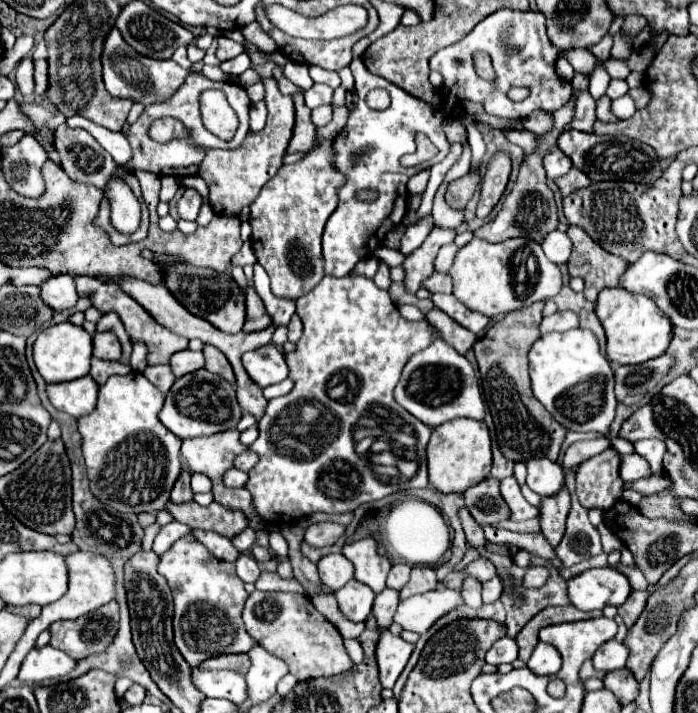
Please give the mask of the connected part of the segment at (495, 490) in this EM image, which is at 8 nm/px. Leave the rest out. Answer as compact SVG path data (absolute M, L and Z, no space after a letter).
M484 479L482 483L464 491L464 503L470 515L478 523L496 525L500 521L510 519L510 509L500 495L500 481L498 479Z

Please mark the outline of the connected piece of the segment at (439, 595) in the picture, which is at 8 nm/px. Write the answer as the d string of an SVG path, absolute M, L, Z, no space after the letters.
M434 589L422 595L414 595L406 601L400 601L398 611L394 615L394 623L398 623L406 631L426 633L436 619L462 605L462 597L452 589Z

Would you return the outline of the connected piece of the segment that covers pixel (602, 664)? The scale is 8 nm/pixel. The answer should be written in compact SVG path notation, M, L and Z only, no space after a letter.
M616 639L606 641L594 655L594 667L602 669L602 671L614 671L614 669L622 669L626 665L628 659L628 647L624 643L618 643Z

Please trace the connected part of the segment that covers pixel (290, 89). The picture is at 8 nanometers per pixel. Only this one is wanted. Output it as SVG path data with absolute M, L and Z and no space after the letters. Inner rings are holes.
M276 67L276 69L274 69L274 79L278 81L280 91L282 91L284 95L294 95L294 93L300 93L300 91L302 91L300 87L296 87L292 81L288 81L288 79L282 75L282 67Z

